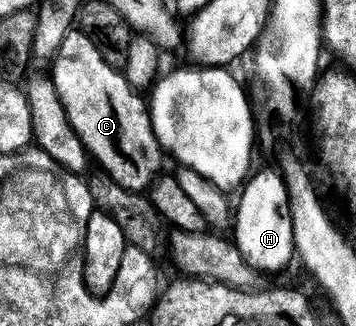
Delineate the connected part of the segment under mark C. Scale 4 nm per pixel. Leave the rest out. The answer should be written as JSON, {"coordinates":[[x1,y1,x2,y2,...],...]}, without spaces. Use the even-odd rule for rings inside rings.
{"coordinates":[[72,31,62,43,60,53,50,69,51,80,56,82,56,90,66,107,66,115,74,127,74,131,82,139,82,143,90,154,91,160,101,165,99,167,122,188,130,192,143,194,156,180,160,169,162,150,160,140,152,126,152,114,139,92,132,88,121,70,110,67,106,59,94,47,94,43,83,31]]}

